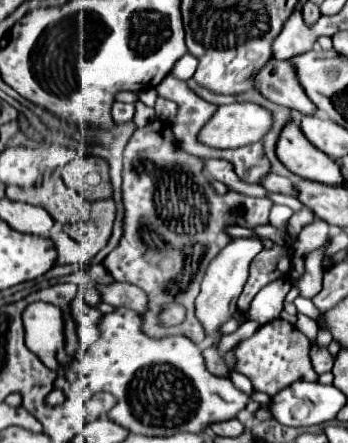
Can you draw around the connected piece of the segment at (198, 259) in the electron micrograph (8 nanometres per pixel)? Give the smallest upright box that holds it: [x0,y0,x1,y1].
[104,120,274,344]

